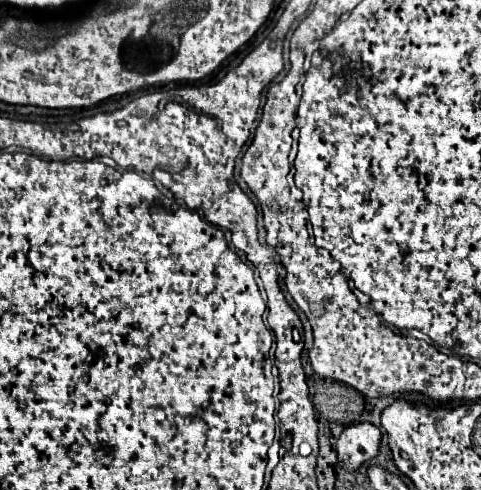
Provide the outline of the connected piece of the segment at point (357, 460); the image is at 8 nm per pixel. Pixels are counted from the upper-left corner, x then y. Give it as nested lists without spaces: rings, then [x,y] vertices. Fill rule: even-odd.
[[[357,422],[343,428],[335,448],[339,454],[339,464],[349,470],[357,470],[361,464],[369,462],[379,452],[381,430],[371,422]]]

